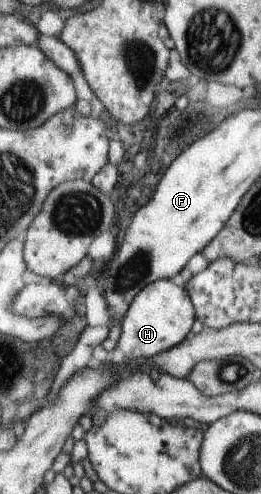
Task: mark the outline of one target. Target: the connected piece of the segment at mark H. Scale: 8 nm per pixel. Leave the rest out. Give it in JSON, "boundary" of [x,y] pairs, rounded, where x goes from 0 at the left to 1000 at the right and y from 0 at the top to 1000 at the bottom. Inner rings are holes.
{"boundary":[[[655,565],[605,567],[563,577],[502,613],[441,706],[467,713],[490,735],[582,727],[690,698],[732,672],[747,646],[751,623],[713,581],[678,579]]]}

